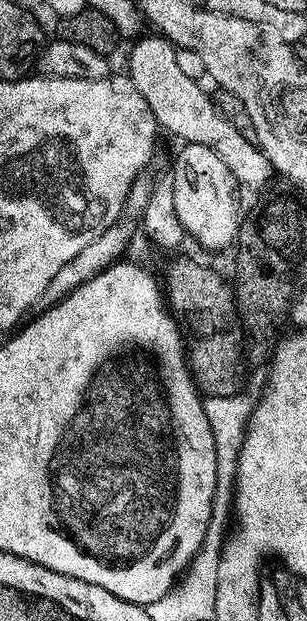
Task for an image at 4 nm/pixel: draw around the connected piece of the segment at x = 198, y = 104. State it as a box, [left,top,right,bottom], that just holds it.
[125,37,273,188]

